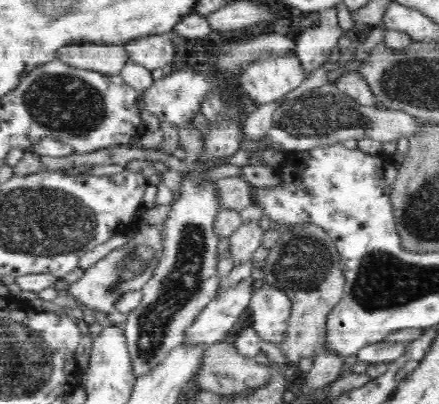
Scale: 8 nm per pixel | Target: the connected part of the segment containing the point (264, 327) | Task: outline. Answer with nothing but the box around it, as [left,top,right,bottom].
[249,284,291,340]

